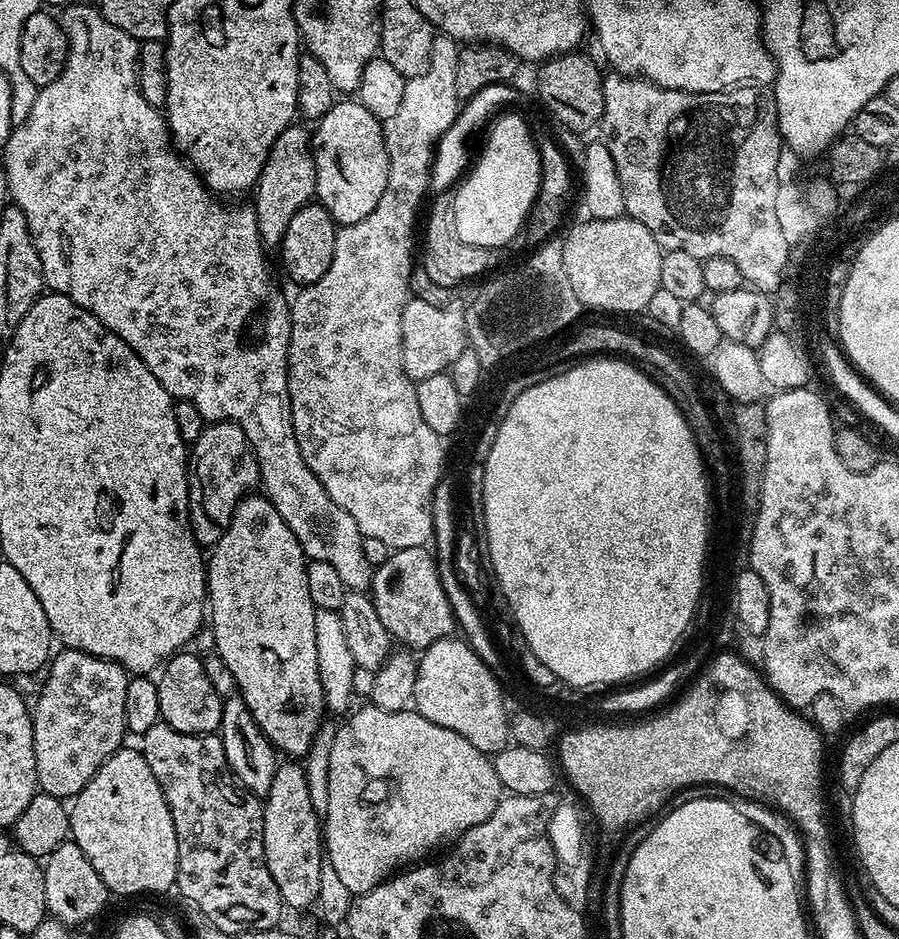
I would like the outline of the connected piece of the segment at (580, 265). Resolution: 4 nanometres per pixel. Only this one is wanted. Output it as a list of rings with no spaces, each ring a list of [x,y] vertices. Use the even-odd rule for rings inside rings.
[[[623,214],[614,217],[613,220],[596,220],[591,218],[584,218],[581,224],[576,224],[568,232],[568,237],[562,240],[562,245],[565,248],[564,259],[564,272],[568,283],[574,294],[578,296],[578,302],[583,304],[585,309],[597,308],[600,312],[640,312],[643,313],[648,307],[650,298],[654,298],[654,294],[659,290],[660,283],[662,282],[662,258],[664,252],[658,241],[654,238],[654,234],[650,234],[650,230],[646,226],[642,226],[642,222],[633,220],[631,216]]]

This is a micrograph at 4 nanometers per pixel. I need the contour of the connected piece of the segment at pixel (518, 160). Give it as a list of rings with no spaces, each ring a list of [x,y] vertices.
[[[510,110],[501,111],[487,125],[488,137],[484,140],[484,149],[481,150],[480,157],[475,157],[467,175],[459,181],[455,189],[456,196],[451,197],[458,238],[462,238],[462,242],[470,242],[470,246],[482,246],[489,250],[500,248],[503,244],[510,243],[516,235],[521,235],[528,211],[532,209],[532,203],[535,202],[540,189],[540,152],[536,148],[534,131],[532,132],[531,126],[518,113],[506,111]]]

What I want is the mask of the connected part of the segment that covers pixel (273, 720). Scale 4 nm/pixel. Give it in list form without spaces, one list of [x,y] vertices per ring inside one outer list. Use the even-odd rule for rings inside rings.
[[[245,495],[244,499],[237,503],[228,532],[222,534],[220,541],[211,549],[212,556],[210,552],[206,560],[206,604],[210,609],[212,636],[216,639],[214,652],[215,655],[222,658],[222,662],[226,662],[226,666],[236,683],[238,694],[243,697],[252,717],[258,722],[258,726],[264,731],[266,738],[272,743],[277,753],[284,755],[285,752],[288,755],[285,757],[288,758],[304,758],[307,757],[308,751],[311,750],[312,741],[315,740],[317,732],[320,731],[321,723],[326,716],[324,691],[322,690],[320,671],[318,670],[318,642],[314,634],[314,622],[316,621],[318,609],[310,602],[310,589],[306,586],[308,560],[305,557],[302,546],[298,542],[298,538],[294,538],[294,530],[290,530],[290,526],[286,526],[282,514],[278,514],[278,510],[274,507],[271,500],[268,499],[267,495],[256,495]]]

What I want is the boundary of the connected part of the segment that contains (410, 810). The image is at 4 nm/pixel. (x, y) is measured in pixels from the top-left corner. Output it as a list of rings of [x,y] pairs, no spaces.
[[[367,707],[361,712],[353,711],[347,717],[349,720],[336,729],[328,771],[330,806],[322,817],[326,862],[334,866],[338,878],[353,896],[374,890],[374,886],[397,870],[423,861],[427,857],[424,855],[439,844],[455,841],[466,830],[486,822],[502,795],[495,763],[470,746],[462,734],[430,722],[415,710],[387,712]]]

